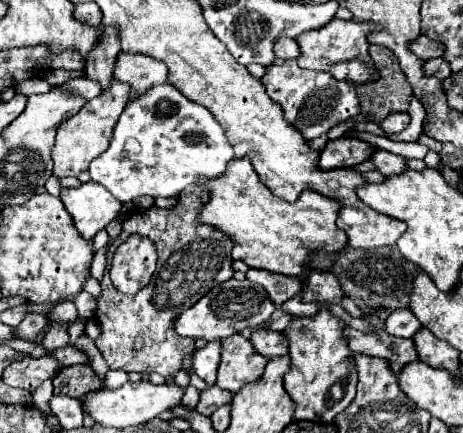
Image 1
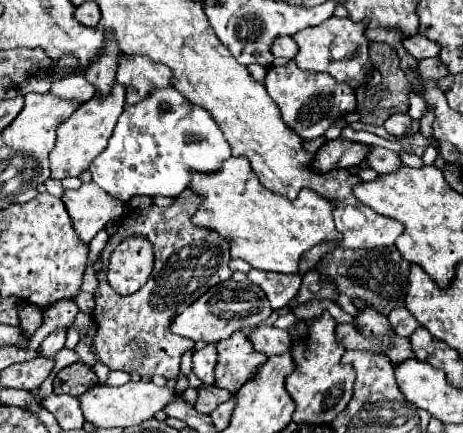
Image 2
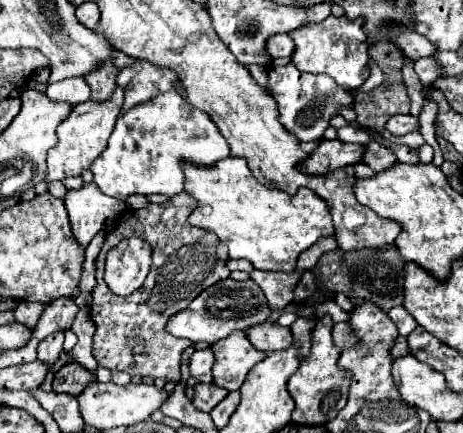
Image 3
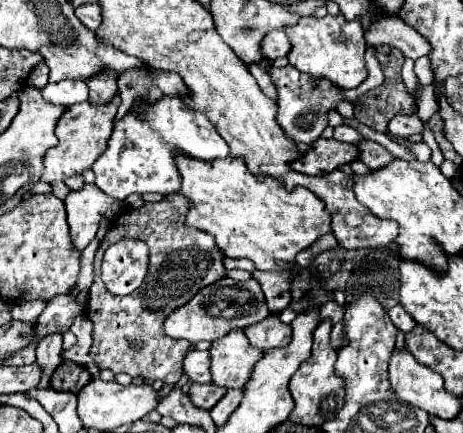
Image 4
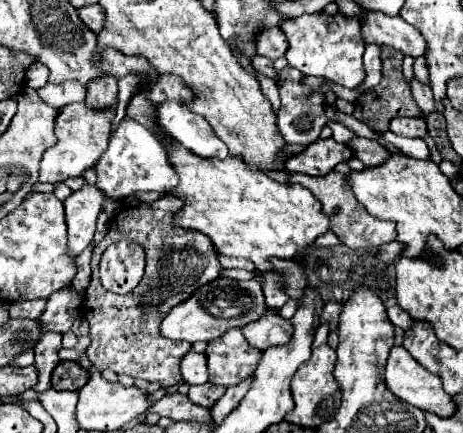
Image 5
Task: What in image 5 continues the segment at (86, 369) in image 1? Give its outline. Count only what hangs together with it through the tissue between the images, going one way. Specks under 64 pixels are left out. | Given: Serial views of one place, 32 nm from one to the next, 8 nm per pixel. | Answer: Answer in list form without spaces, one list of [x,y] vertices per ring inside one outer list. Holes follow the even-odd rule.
[[[60,362],[56,366],[56,390],[80,390],[88,382],[88,372],[76,362]]]

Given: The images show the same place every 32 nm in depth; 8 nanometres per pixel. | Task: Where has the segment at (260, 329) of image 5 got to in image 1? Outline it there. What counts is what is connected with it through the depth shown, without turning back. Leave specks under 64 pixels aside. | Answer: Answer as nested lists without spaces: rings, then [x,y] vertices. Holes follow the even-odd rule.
[[[260,328],[260,330],[252,332],[250,342],[254,344],[256,352],[260,352],[266,358],[288,354],[288,338],[284,332],[278,332],[278,330]]]

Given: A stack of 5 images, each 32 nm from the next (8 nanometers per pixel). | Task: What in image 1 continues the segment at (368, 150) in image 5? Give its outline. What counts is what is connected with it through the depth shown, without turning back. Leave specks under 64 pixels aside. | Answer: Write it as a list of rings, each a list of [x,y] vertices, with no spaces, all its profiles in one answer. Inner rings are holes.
[[[376,148],[376,150],[374,150],[370,162],[376,166],[378,172],[382,172],[382,174],[386,174],[386,176],[390,176],[390,174],[400,174],[400,172],[404,172],[404,170],[408,168],[402,156],[396,156],[396,154],[386,152],[386,150],[382,150],[382,148]]]

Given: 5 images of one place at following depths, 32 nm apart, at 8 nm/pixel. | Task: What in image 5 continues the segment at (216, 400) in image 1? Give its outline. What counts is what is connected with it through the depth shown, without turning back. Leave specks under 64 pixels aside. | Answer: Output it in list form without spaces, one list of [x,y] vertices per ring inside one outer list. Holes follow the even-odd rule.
[[[206,382],[202,386],[190,386],[190,392],[188,392],[188,398],[198,404],[198,406],[204,406],[204,408],[212,408],[216,404],[216,400],[226,392],[224,386],[216,386],[212,382]]]

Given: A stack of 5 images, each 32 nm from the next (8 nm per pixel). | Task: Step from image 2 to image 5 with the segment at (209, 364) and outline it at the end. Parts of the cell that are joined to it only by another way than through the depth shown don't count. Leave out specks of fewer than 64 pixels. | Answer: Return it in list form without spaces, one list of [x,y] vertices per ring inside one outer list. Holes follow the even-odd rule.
[[[188,352],[184,356],[184,360],[180,360],[180,372],[182,372],[182,380],[186,384],[190,384],[190,386],[204,384],[208,380],[206,356],[204,354],[196,354],[196,352]]]

